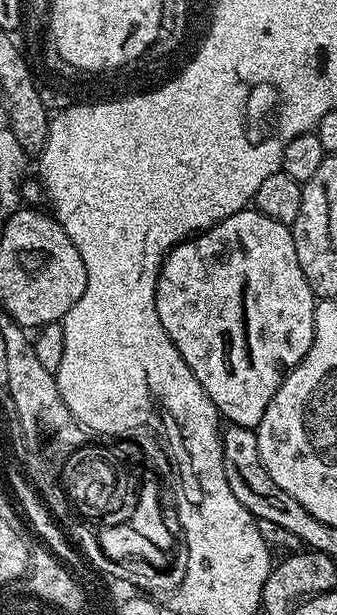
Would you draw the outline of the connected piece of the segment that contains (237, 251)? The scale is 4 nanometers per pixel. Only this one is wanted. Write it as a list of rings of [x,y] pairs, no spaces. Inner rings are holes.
[[[254,210],[233,214],[178,244],[159,267],[155,287],[157,318],[161,318],[165,334],[215,403],[220,417],[253,429],[258,429],[261,418],[265,418],[265,410],[284,376],[309,354],[315,337],[316,303],[314,290],[301,274],[290,227]]]

